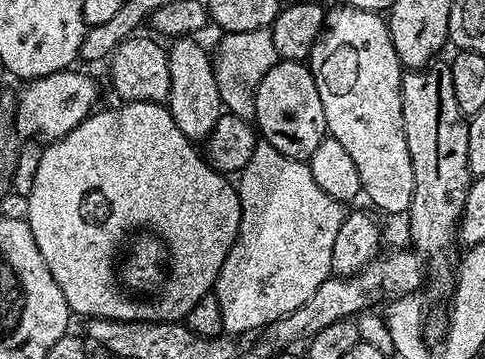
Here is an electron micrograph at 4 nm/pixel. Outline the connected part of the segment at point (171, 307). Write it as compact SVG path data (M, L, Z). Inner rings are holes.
M123 102L119 104L116 110L96 109L87 115L85 121L77 124L77 128L70 130L63 138L48 141L43 146L43 155L40 158L40 164L37 165L36 175L33 178L32 191L25 198L25 204L27 204L25 221L33 232L33 240L37 242L37 248L41 252L49 272L53 272L53 280L57 280L57 288L61 288L61 292L65 292L67 306L76 315L83 314L82 317L84 319L108 318L109 320L125 320L126 322L183 322L186 319L189 308L193 308L193 304L197 304L197 300L201 300L201 296L212 293L217 276L221 272L221 264L225 264L225 256L231 251L235 243L235 237L239 235L241 204L237 203L235 206L207 206L207 170L210 165L200 151L199 154L195 151L195 146L196 143L192 139L187 138L185 132L181 132L181 128L177 128L177 123L173 121L173 116L167 110L166 105L157 102Z

